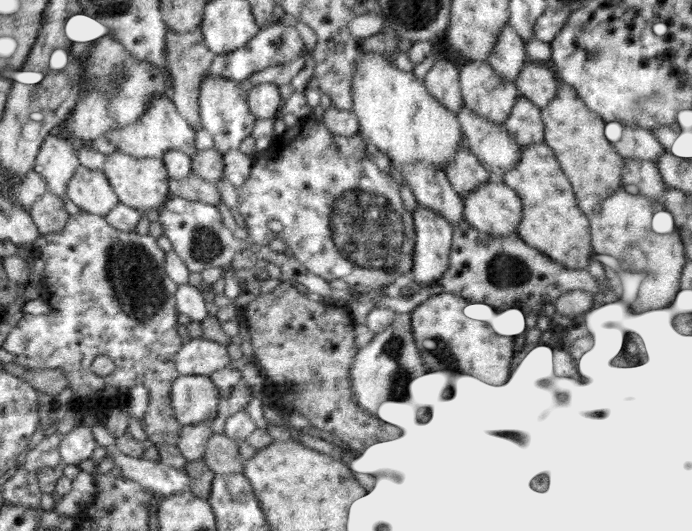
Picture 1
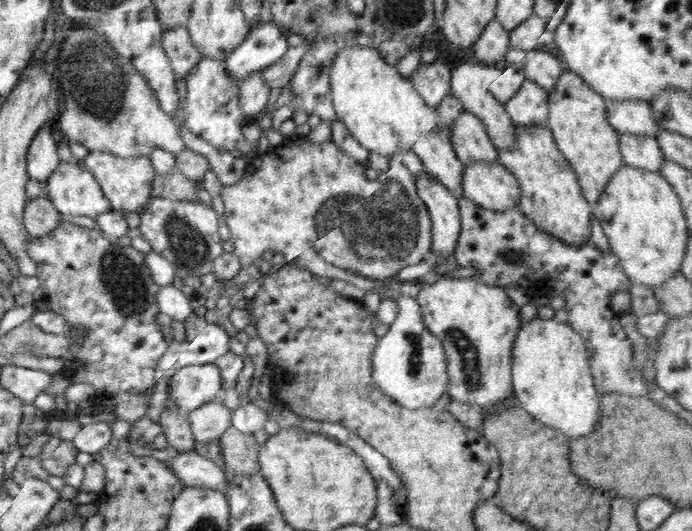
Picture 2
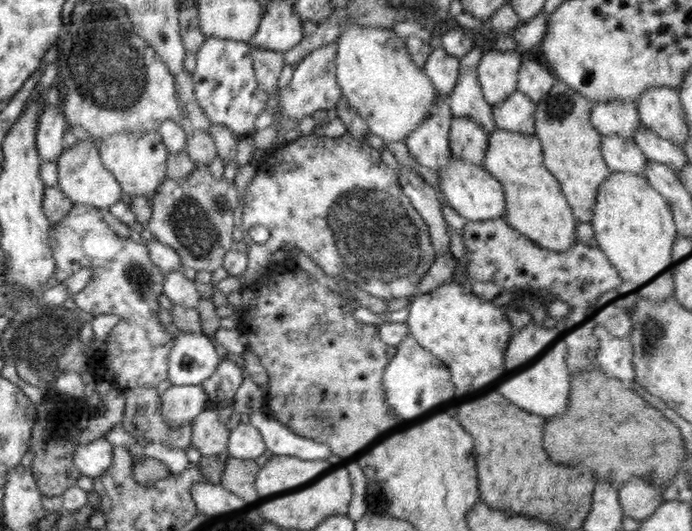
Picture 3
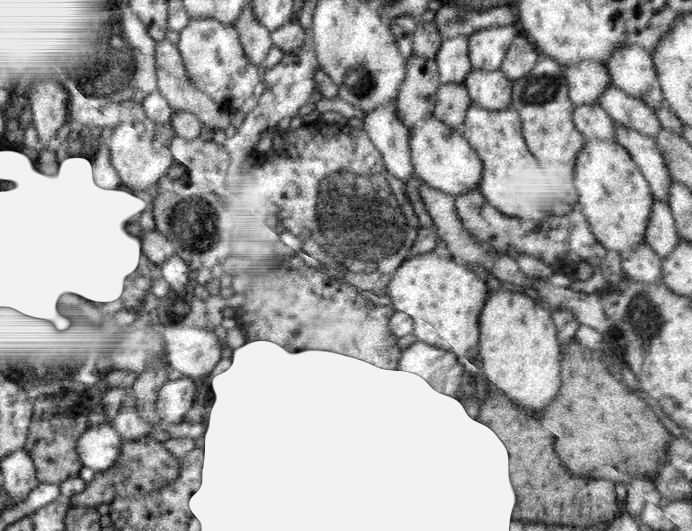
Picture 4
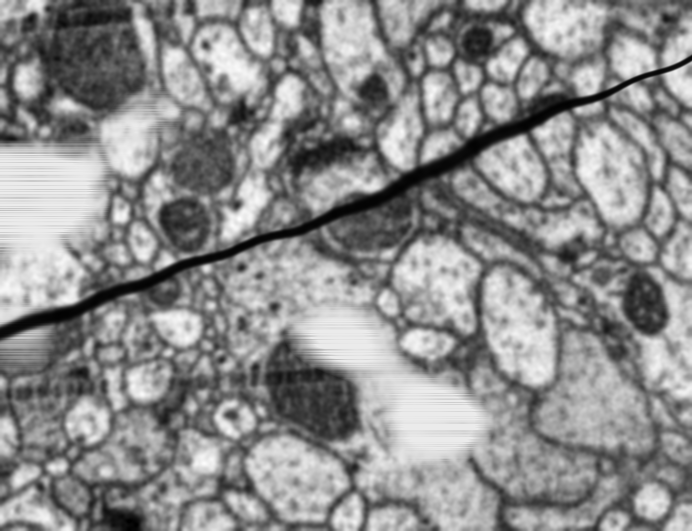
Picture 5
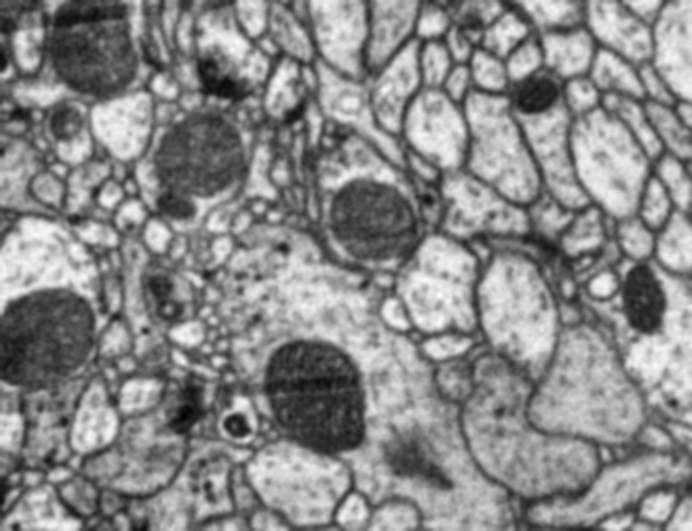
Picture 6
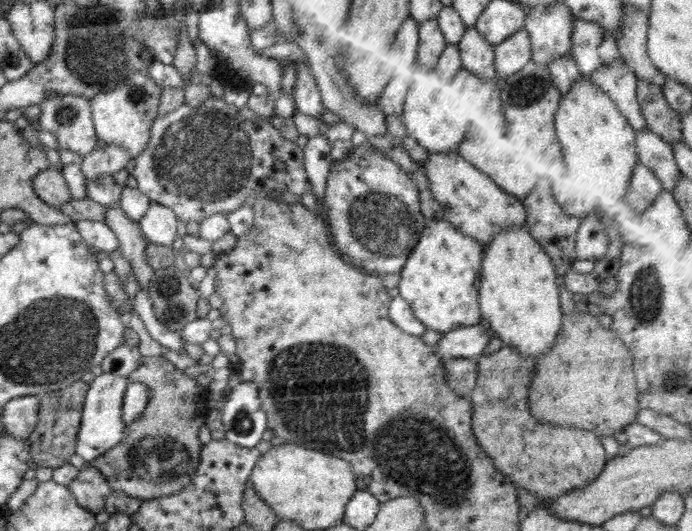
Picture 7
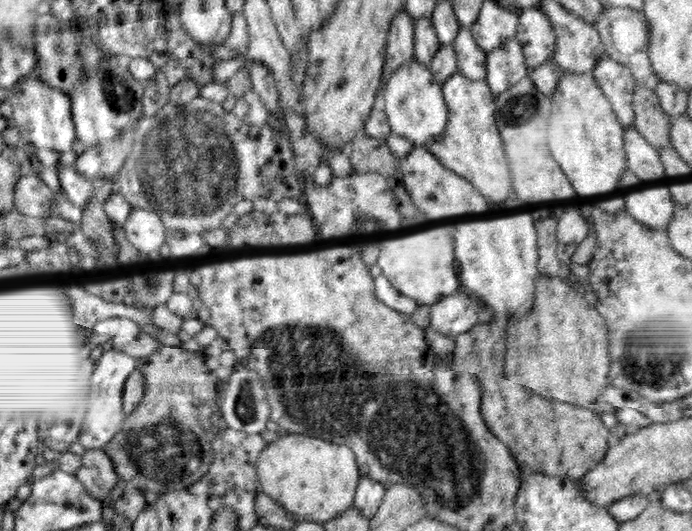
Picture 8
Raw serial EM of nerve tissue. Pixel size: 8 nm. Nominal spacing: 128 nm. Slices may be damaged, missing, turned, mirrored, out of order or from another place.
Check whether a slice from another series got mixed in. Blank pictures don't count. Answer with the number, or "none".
none

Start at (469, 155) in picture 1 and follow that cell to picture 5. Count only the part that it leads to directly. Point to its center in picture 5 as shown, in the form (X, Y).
(470, 115)

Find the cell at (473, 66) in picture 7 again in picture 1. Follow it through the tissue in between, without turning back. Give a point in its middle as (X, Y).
(525, 124)

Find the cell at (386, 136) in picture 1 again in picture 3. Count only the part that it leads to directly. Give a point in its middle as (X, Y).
(377, 78)

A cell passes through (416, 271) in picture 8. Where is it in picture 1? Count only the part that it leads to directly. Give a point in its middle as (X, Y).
(468, 348)

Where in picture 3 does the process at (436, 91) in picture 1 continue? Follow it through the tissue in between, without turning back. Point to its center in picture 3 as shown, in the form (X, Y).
(443, 69)

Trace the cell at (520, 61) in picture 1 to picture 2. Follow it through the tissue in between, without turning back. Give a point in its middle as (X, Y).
(494, 41)

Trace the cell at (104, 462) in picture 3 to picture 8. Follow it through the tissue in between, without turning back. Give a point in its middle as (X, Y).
(104, 417)

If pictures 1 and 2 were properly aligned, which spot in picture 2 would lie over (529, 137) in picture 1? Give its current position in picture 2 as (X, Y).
(540, 127)

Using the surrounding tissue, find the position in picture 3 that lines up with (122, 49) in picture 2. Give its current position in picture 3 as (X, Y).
(134, 41)

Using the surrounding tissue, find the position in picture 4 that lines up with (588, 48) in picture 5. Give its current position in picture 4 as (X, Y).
(575, 33)

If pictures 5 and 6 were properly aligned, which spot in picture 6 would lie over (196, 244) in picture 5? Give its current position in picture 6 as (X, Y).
(192, 233)

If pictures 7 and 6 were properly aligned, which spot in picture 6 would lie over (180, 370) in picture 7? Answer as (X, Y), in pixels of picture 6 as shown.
(174, 366)

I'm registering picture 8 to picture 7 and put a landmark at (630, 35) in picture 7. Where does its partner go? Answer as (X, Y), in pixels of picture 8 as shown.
(627, 53)

